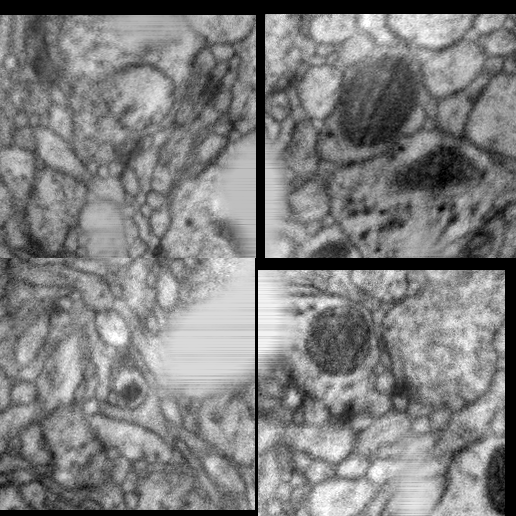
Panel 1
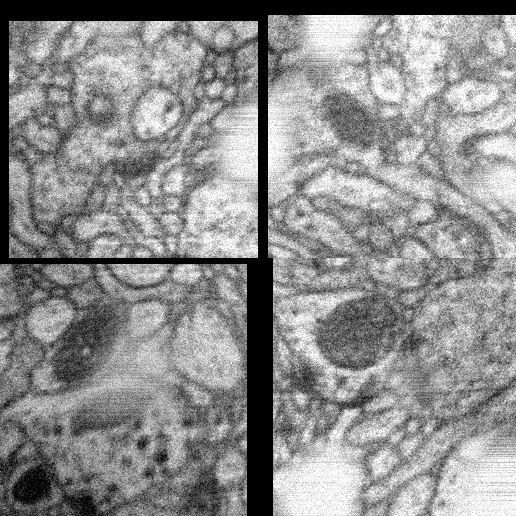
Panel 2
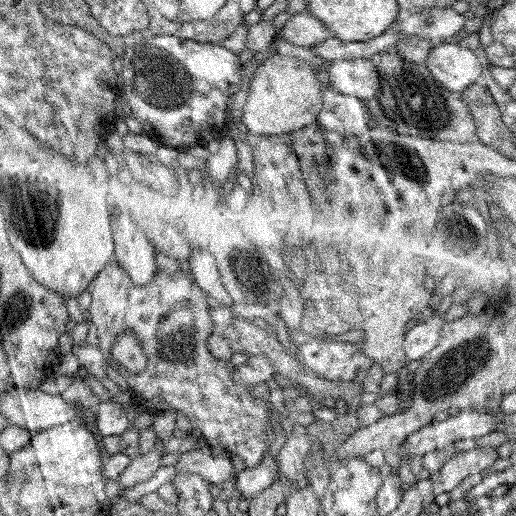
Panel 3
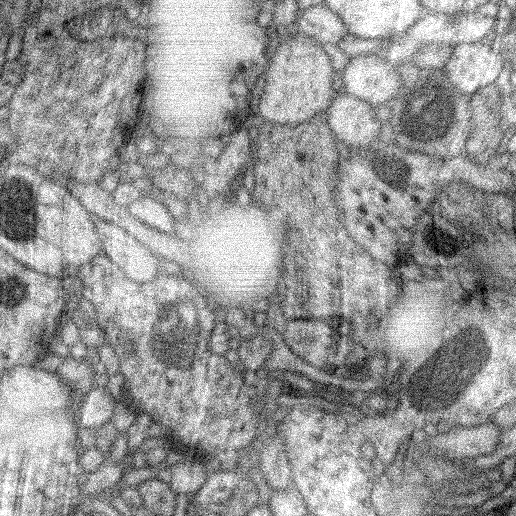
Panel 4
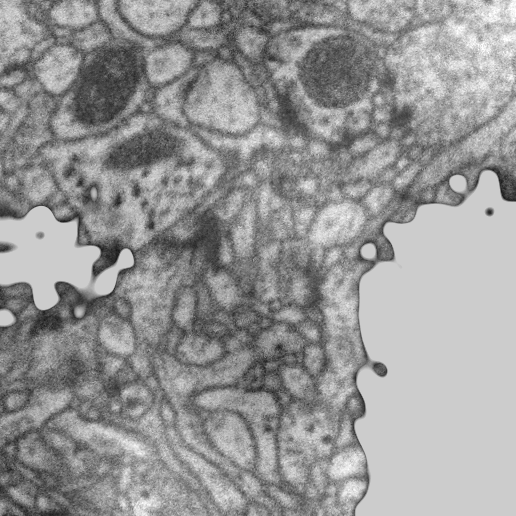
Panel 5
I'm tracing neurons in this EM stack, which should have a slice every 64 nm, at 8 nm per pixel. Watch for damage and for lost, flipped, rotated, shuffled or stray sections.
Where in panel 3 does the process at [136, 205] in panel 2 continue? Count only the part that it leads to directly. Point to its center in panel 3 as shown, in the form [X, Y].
[141, 468]

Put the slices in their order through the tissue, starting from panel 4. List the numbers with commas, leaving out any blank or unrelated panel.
4, 3, 2, 5, 1

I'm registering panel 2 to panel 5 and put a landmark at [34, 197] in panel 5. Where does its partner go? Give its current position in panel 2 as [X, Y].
[8, 447]

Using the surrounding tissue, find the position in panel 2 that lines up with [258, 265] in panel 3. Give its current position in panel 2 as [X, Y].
[22, 25]

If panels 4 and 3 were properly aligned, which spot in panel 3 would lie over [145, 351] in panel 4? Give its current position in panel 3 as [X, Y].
[149, 358]

